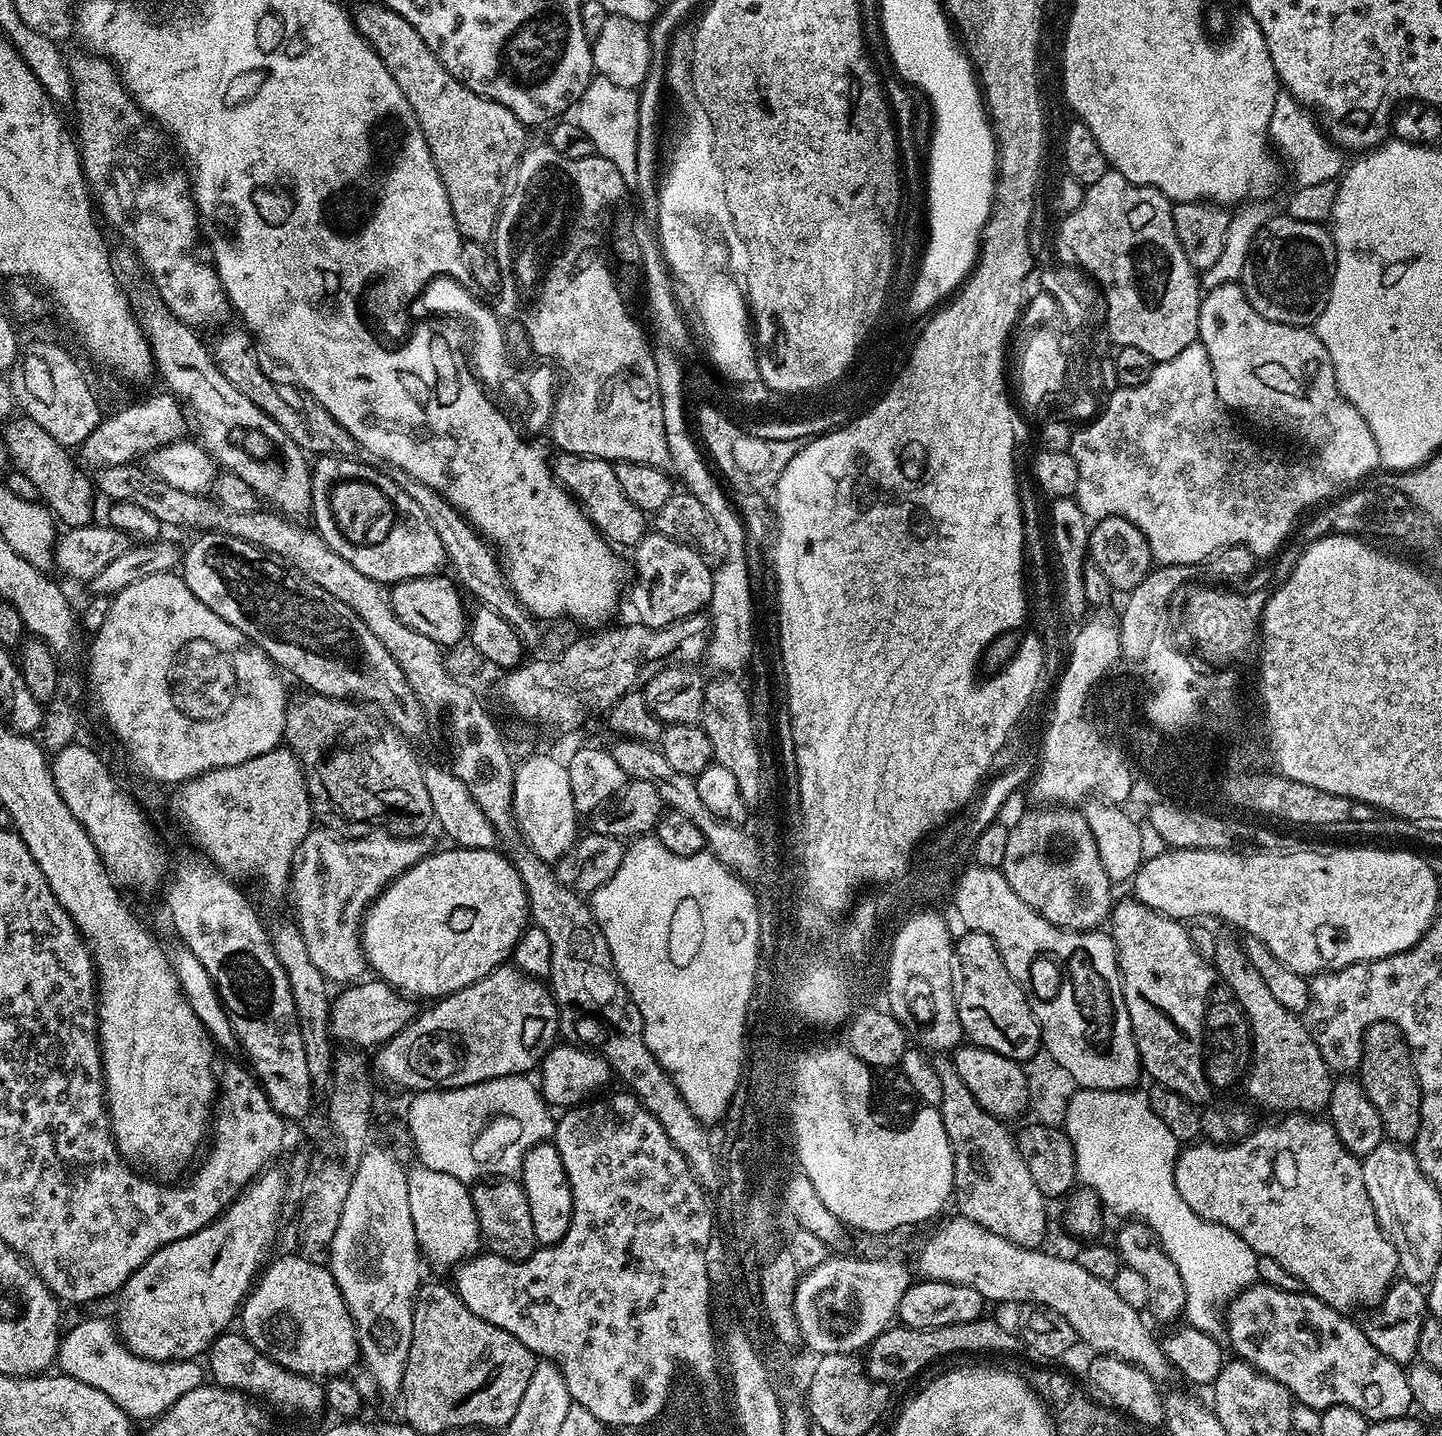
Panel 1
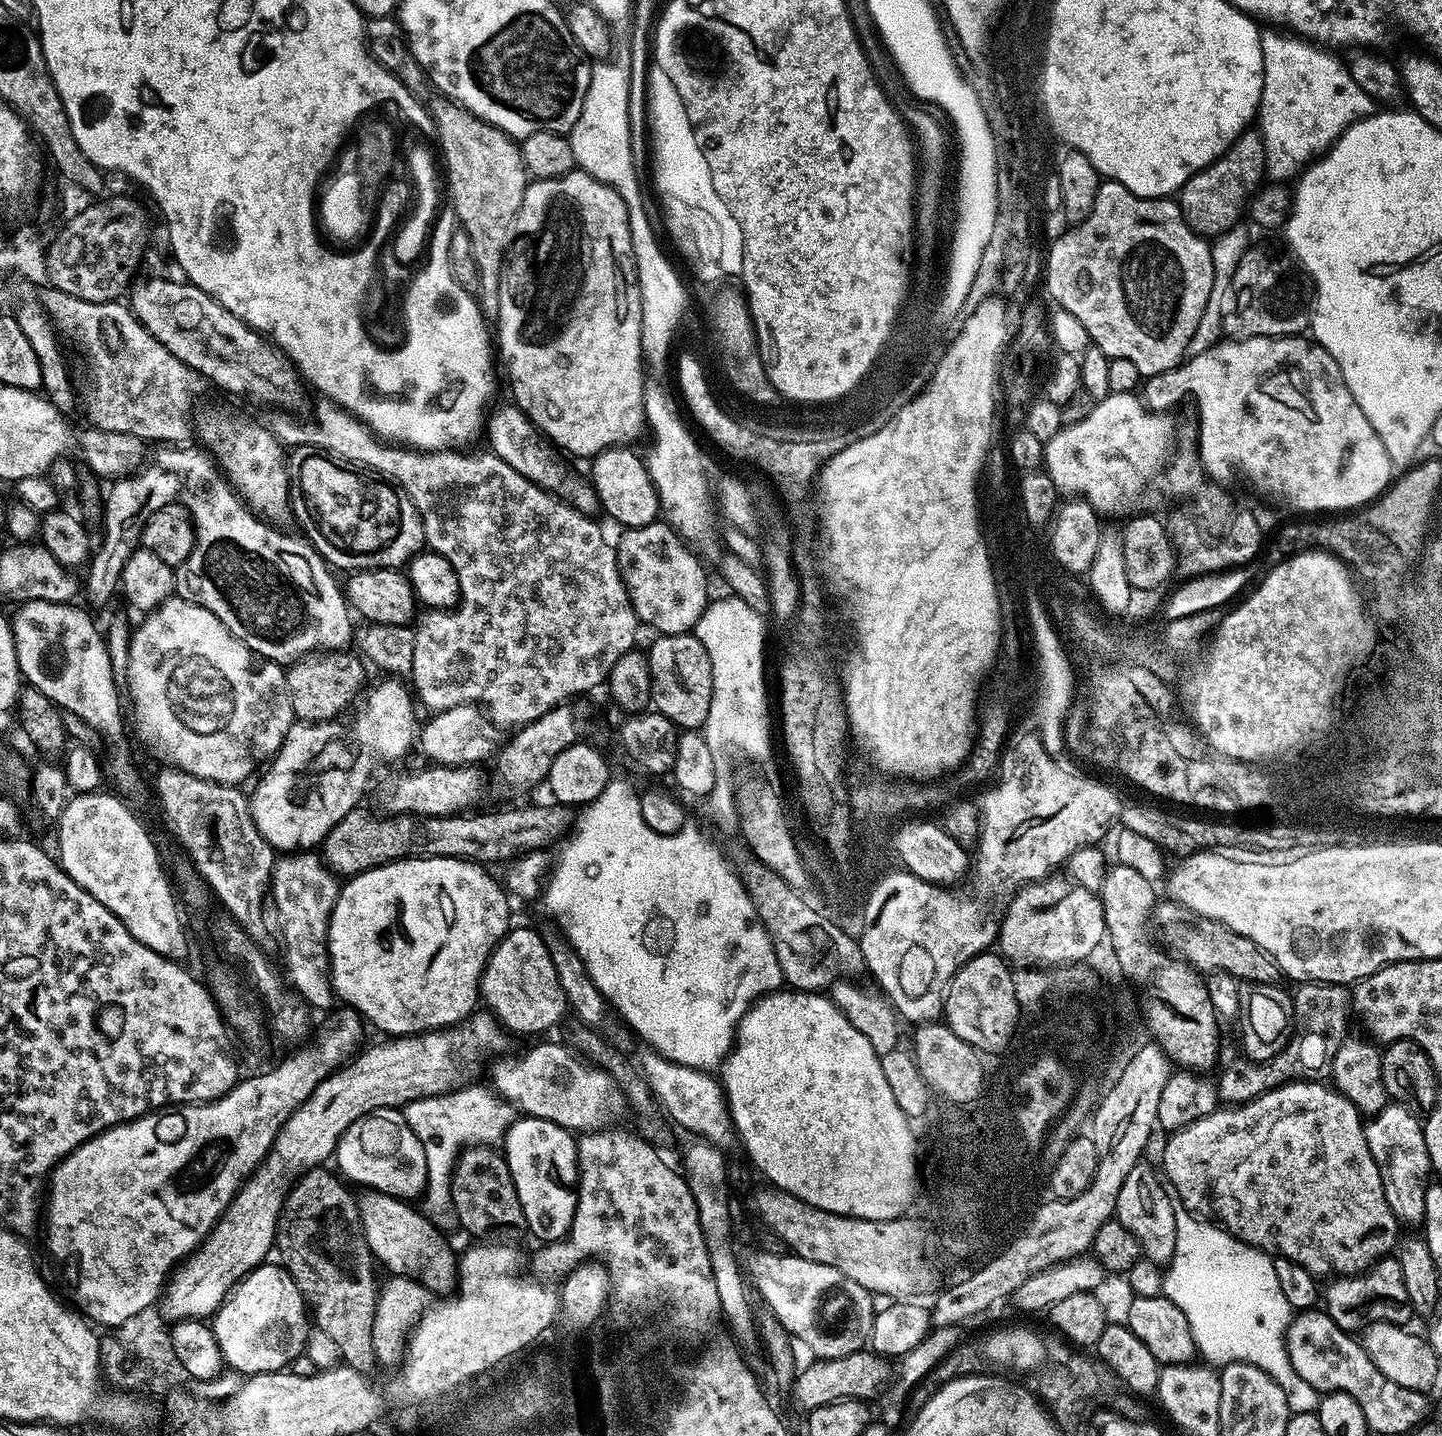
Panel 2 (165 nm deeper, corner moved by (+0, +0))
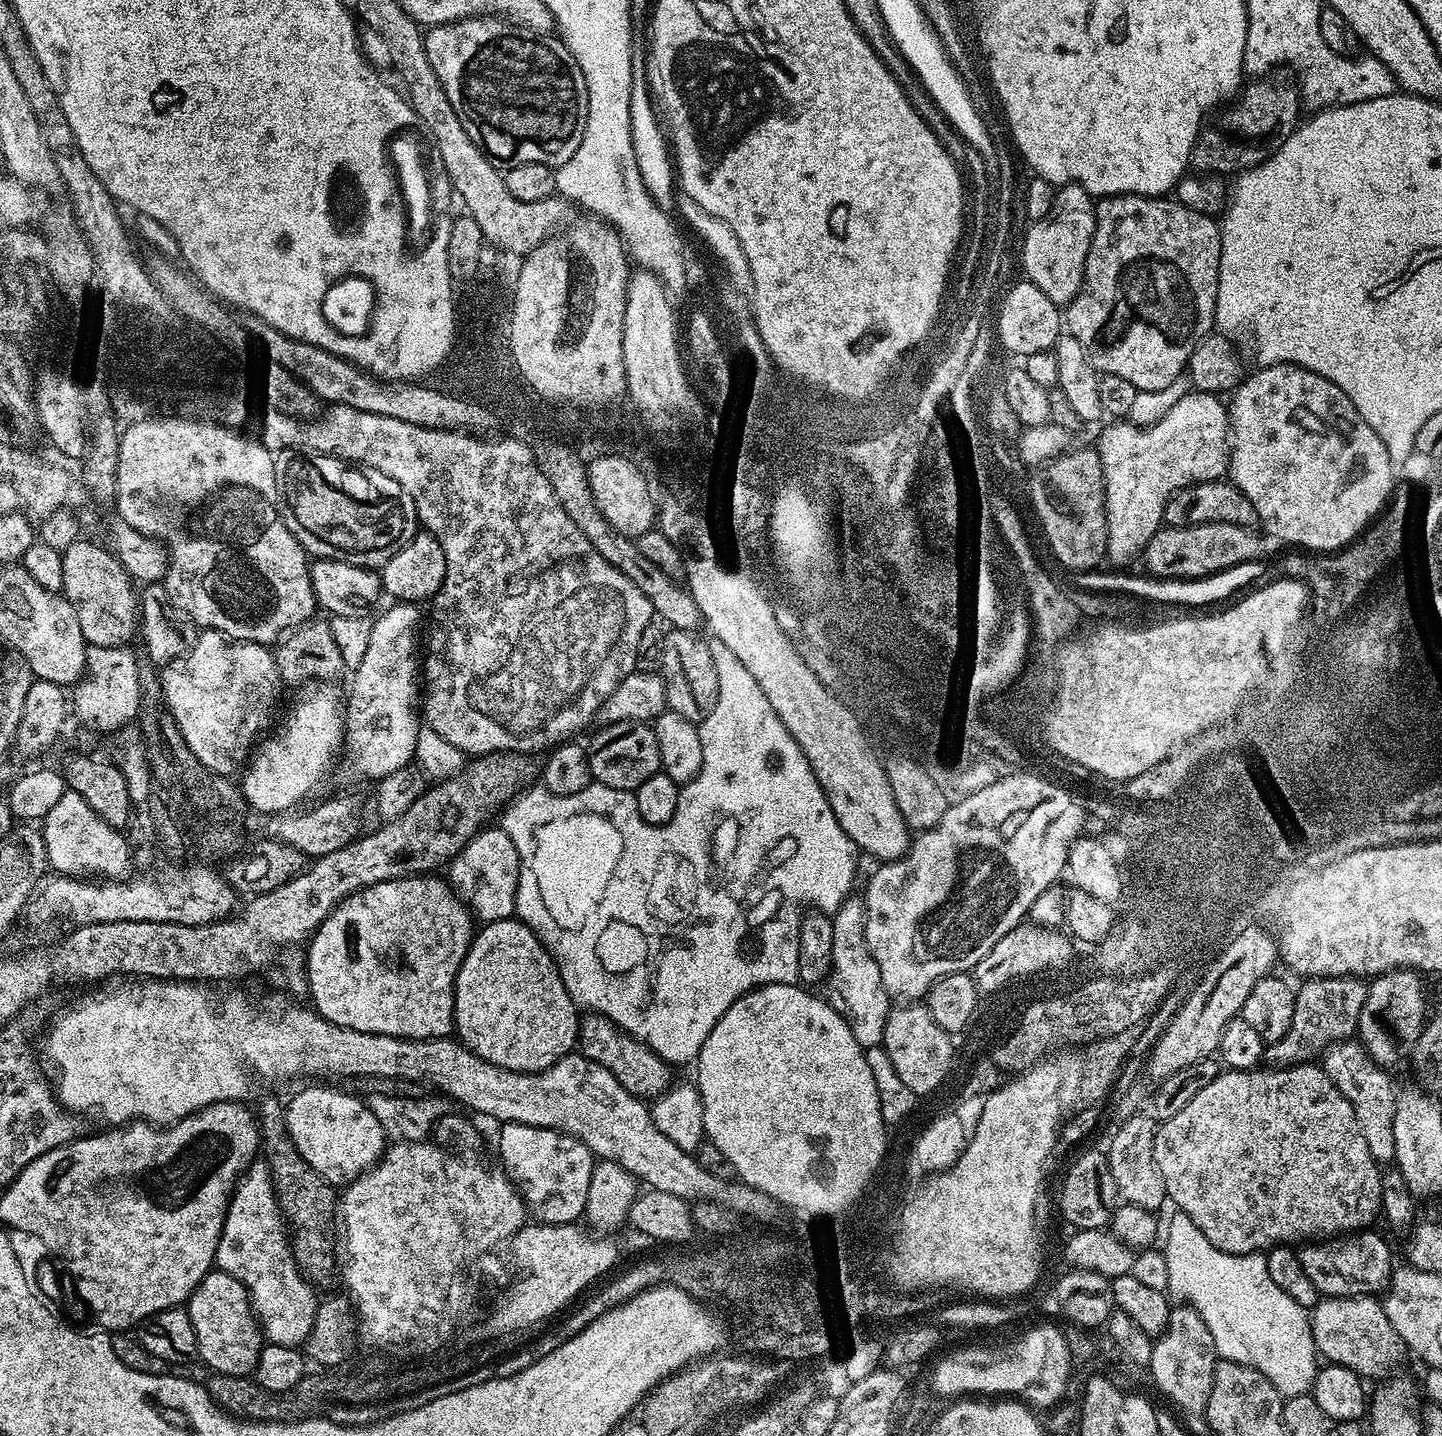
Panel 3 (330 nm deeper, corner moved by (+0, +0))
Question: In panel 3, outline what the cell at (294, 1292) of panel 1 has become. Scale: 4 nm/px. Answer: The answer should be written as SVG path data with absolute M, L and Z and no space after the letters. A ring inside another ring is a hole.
M213 1270L204 1277L198 1287L186 1301L186 1311L190 1322L194 1322L194 1334L198 1338L199 1359L209 1364L213 1373L222 1375L248 1376L255 1373L256 1363L260 1349L266 1341L261 1333L259 1323L253 1313L252 1305L248 1298L248 1291L230 1274Z

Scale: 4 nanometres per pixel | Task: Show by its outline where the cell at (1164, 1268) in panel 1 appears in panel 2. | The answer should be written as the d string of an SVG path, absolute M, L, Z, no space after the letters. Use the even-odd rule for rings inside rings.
M1146 1162L1136 1164L1118 1192L1114 1219L1122 1222L1122 1226L1126 1226L1126 1230L1130 1230L1134 1238L1138 1238L1143 1259L1161 1266L1172 1263L1172 1255L1176 1249L1177 1215L1177 1205L1161 1173L1157 1169L1155 1172Z

